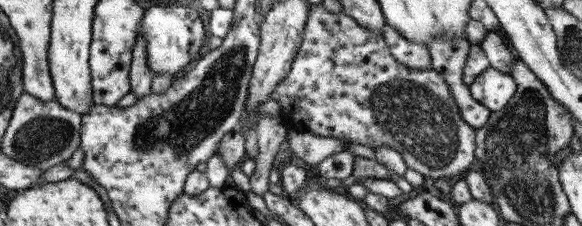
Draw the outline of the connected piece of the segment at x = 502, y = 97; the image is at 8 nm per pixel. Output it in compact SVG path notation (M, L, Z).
M491 66L470 85L470 90L477 101L491 111L499 112L516 97L518 83L510 73Z

